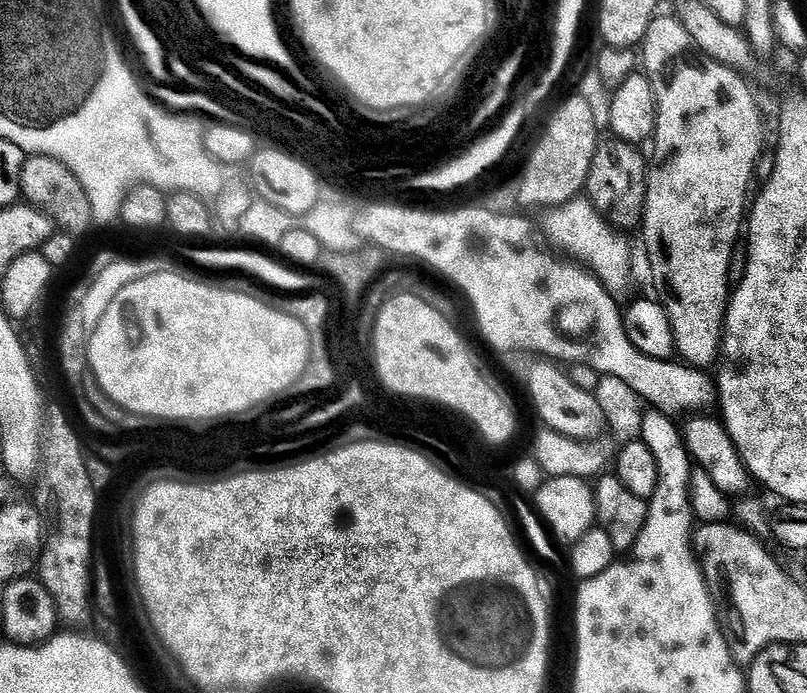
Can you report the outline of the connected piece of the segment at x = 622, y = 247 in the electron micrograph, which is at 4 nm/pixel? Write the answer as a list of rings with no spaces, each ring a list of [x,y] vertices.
[[[575,198],[560,207],[553,207],[544,220],[548,236],[564,252],[573,256],[573,261],[587,266],[609,290],[624,288],[632,276],[632,248],[623,231],[617,230],[597,212],[587,199]]]

